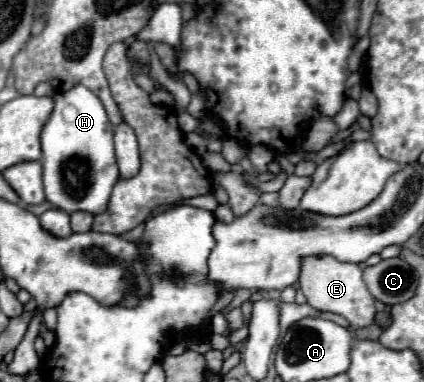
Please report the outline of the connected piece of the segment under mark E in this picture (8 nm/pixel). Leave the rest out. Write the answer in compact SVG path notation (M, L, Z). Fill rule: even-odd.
M332 255L304 257L300 263L298 283L308 299L308 305L316 307L318 311L332 311L344 315L350 321L350 329L360 329L374 323L374 297L366 289L366 283L362 281L362 271L356 263L344 263Z

